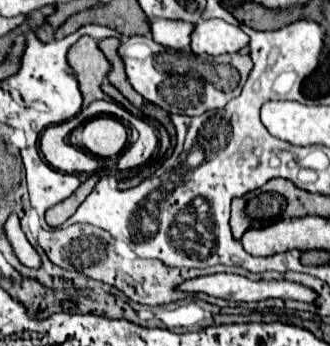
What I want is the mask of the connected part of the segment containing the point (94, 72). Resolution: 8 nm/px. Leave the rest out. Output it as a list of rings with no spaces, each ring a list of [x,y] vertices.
[[[82,36],[68,52],[68,62],[76,70],[76,78],[80,82],[80,90],[84,96],[84,106],[94,100],[108,100],[102,92],[100,84],[110,72],[110,62],[104,52],[98,48],[98,42],[90,36]]]

